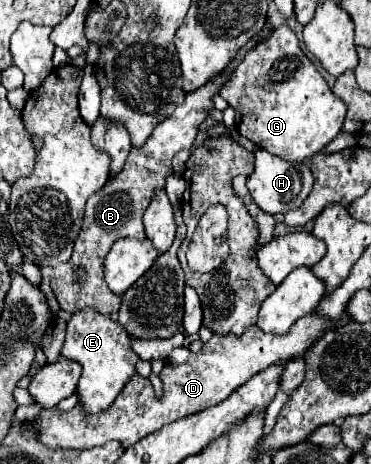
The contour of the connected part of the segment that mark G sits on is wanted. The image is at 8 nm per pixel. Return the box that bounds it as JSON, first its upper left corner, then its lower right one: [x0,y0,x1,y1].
[219,25,347,163]

